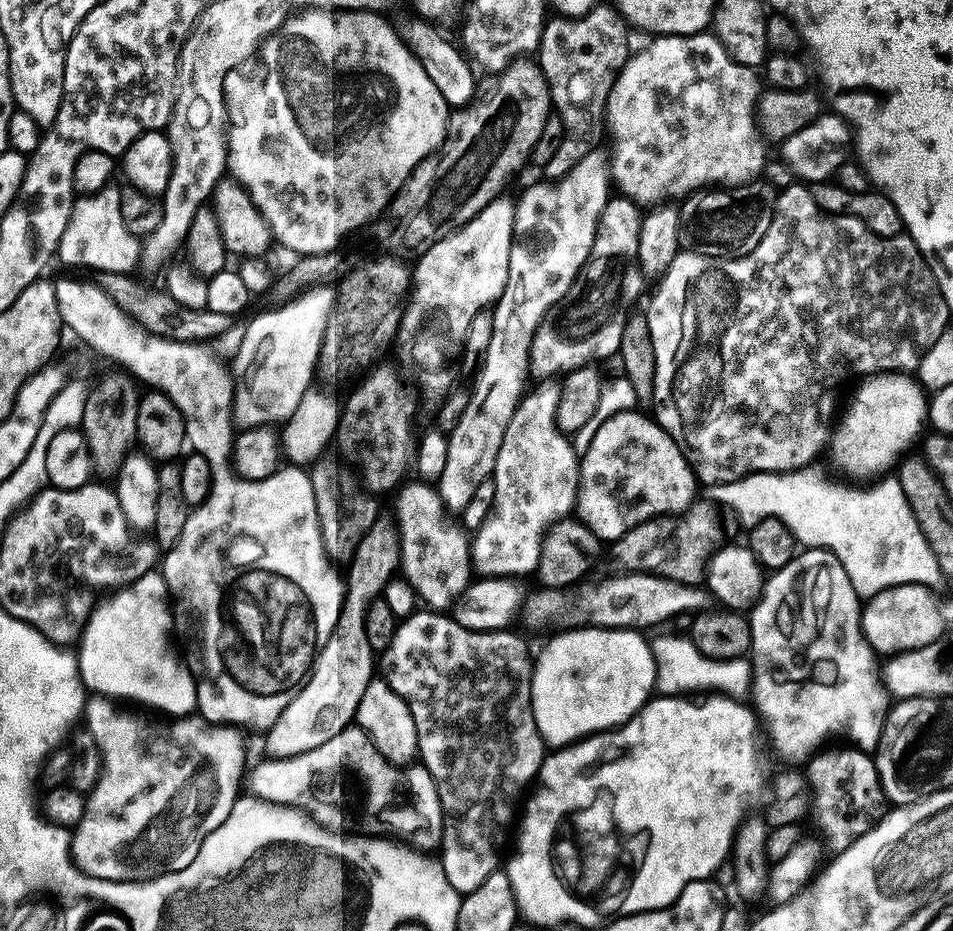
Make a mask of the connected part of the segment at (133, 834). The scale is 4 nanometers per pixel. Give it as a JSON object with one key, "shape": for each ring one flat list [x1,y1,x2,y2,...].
{"shape":[[92,694,87,697,82,713,83,723,88,723,85,724,86,731,94,738,94,742,100,751,100,777,91,792,87,793,82,818,71,829,72,862,81,872,103,880,151,878,160,876,163,872,177,872,186,866,190,866,190,862,194,862,194,854,198,854,202,842,211,832,218,830,218,826,222,826,222,822,226,822,234,802,241,795,242,777,245,775,244,740,240,737,243,736,241,729,233,728,226,724,212,724,199,714,172,719,153,718,143,711,132,710,136,712,127,712,124,708,127,707,121,706,117,701,109,697]]}

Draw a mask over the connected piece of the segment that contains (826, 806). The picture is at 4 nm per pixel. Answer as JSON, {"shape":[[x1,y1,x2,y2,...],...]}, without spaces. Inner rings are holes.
{"shape":[[855,746,843,747,836,748,833,752,817,751,806,764,806,783,810,789,810,816,811,819,816,819,816,824,820,827,825,842,832,847,833,853,846,850,846,846,850,846,863,832,877,824,886,811,884,791,880,786,875,759]]}

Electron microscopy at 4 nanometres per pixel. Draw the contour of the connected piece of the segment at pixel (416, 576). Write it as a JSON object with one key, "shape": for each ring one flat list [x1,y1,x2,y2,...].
{"shape":[[423,479,414,480,413,484,401,483,395,493,394,527,400,533,398,568,429,609,448,610,474,580,470,536,463,523,453,519,445,508,439,491]]}

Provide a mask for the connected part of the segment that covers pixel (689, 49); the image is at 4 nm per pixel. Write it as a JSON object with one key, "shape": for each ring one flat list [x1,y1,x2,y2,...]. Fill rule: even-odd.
{"shape":[[708,30,695,32,693,36,658,36,649,41,645,48,640,48,637,52,635,49,629,55,627,62,624,63,624,69,614,82,608,99,606,132,610,140,612,136,610,180,615,191,621,196,627,196,637,206,655,206,665,202,679,201,681,198,687,198,693,192,707,189,709,186,735,186,749,183,753,178,759,177,763,173,766,163,766,155,764,156,766,140,758,127,758,101,762,95,761,77,745,64,738,63,724,49,724,43]]}

